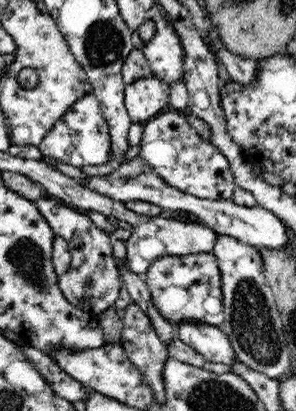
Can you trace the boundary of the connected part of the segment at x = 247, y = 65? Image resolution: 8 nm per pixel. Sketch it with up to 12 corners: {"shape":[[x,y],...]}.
{"shape":[[212,32],[215,54],[230,78],[251,84],[257,76],[257,59],[231,55],[216,32]]}

